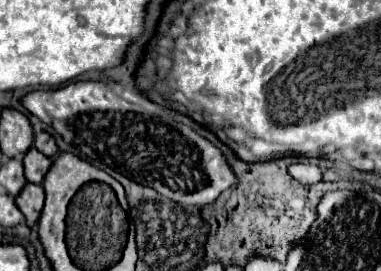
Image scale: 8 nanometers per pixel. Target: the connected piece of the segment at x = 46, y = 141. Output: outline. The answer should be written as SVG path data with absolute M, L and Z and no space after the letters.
M46 131L36 133L36 143L34 143L34 145L36 145L38 151L46 153L46 157L54 157L54 155L58 153L58 147L56 147L54 137L52 137L50 133L46 133Z

